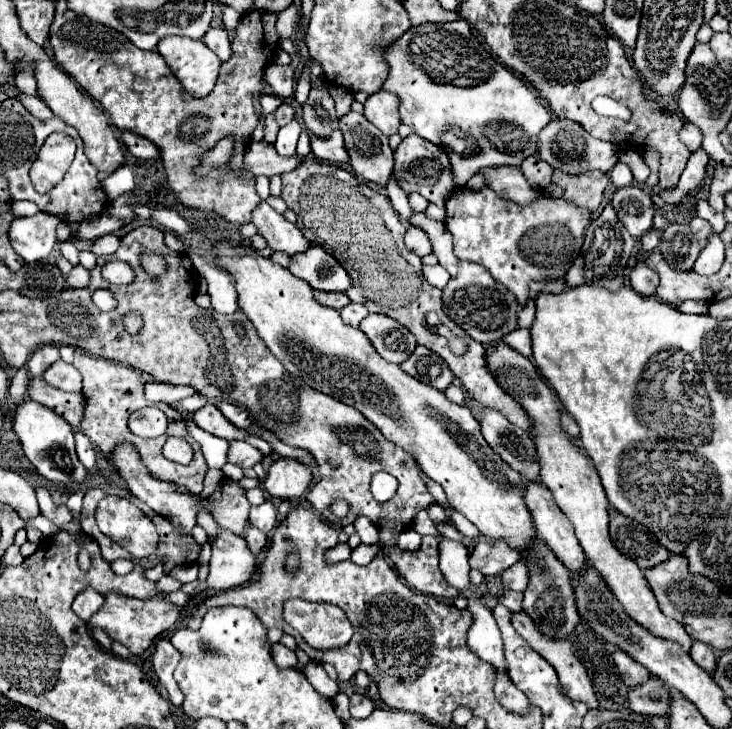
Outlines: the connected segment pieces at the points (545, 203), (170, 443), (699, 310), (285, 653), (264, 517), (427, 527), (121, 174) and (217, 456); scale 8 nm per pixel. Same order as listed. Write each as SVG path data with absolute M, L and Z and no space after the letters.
M454 189L446 201L446 229L454 237L454 255L486 267L494 281L506 285L524 307L530 281L548 281L568 273L584 243L592 213L556 197L542 195L530 205L518 205L498 197L492 189Z
M180 437L166 439L166 443L164 443L164 457L166 459L170 459L174 463L188 465L192 461L192 455L194 455L194 449L186 439L180 439Z
M684 301L680 305L680 311L694 313L694 315L704 315L704 313L708 313L708 301Z
M282 643L272 645L272 659L278 667L296 667L296 653L284 647Z
M266 501L258 507L250 509L250 525L260 529L262 533L270 533L276 527L276 505Z
M420 511L420 513L416 515L416 519L414 519L414 529L416 529L420 535L432 535L432 537L436 537L436 539L440 537L436 525L430 521L430 517L428 517L426 511Z
M122 165L114 175L106 177L106 179L102 181L102 189L106 189L106 197L108 197L110 201L114 201L114 199L118 199L120 195L132 191L132 189L134 189L134 175L132 175L130 167L128 167L128 165Z
M188 421L188 433L190 433L190 437L194 437L200 443L204 459L210 469L222 469L228 463L228 459L226 459L226 453L230 447L228 441L222 441L220 437L202 431L192 421Z

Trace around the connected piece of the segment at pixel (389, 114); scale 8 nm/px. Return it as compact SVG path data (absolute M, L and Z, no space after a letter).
M378 91L368 97L364 103L364 117L372 121L384 135L392 135L398 131L400 115L398 115L398 97L388 91Z

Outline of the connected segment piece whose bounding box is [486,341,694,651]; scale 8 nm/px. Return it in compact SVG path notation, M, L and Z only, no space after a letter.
M496 341L490 349L488 349L488 367L490 371L496 375L496 381L502 385L502 389L506 393L510 393L530 415L532 423L534 423L534 441L538 447L538 457L540 457L540 481L550 489L552 497L556 499L556 503L560 505L562 513L572 521L572 525L576 527L576 537L586 553L586 557L592 561L594 569L598 569L600 577L604 577L606 585L610 587L610 591L614 593L614 597L622 603L624 611L638 623L642 625L648 633L668 639L668 641L676 641L682 645L682 649L690 651L692 647L692 639L688 637L688 633L682 629L682 625L674 619L668 619L658 603L656 597L644 577L644 571L636 565L634 559L624 557L610 541L608 535L608 499L604 493L604 487L600 483L600 477L592 465L592 461L586 457L586 453L574 443L574 439L570 439L562 427L560 427L560 411L558 411L558 403L556 403L556 395L552 393L552 389L548 389L544 385L544 379L540 377L538 369L532 365L530 359L522 357L520 353L516 353L514 349L510 349L508 345L504 345L502 341Z

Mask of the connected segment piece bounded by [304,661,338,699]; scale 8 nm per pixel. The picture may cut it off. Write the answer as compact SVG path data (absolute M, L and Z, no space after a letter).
M310 661L310 663L306 665L306 669L304 669L304 675L306 675L306 679L312 683L312 687L314 687L320 695L324 695L324 697L328 697L328 699L336 697L338 685L336 685L336 681L332 681L332 679L326 675L326 671L322 669L320 663Z

